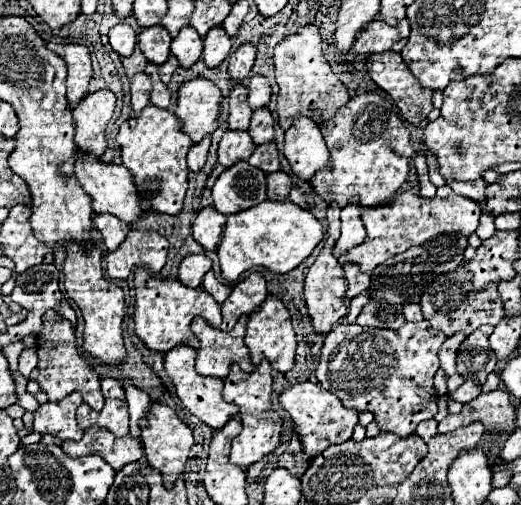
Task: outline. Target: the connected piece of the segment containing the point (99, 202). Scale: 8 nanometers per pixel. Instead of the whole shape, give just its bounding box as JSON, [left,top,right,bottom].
[75,151,143,225]

